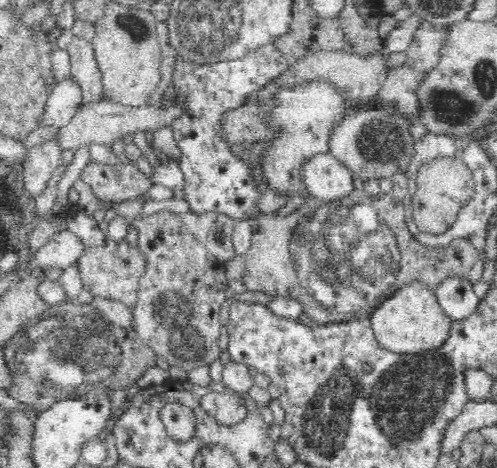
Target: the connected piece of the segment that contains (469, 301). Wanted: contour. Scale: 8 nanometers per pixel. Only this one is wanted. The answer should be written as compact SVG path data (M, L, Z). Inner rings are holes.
M446 278L438 288L435 295L442 310L454 321L466 318L477 308L480 302L472 291L472 284L467 278Z

